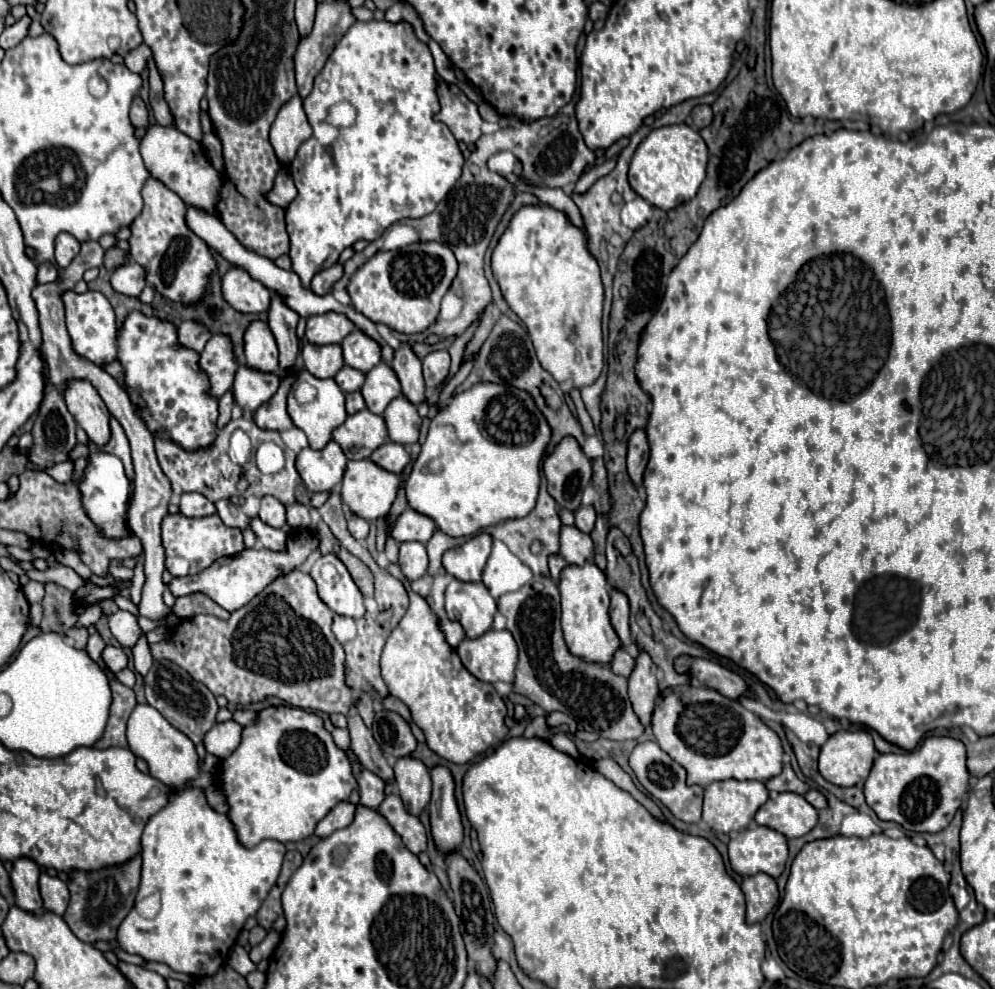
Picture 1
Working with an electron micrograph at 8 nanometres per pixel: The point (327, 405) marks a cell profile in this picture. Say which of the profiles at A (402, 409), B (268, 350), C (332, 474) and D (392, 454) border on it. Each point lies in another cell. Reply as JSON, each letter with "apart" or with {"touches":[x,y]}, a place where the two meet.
{"A":"apart","B":"apart","C":{"touches":[319,448]},"D":"apart"}

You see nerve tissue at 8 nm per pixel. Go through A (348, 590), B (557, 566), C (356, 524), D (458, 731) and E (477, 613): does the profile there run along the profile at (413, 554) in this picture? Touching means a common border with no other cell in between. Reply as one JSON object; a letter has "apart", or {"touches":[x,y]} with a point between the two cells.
{"A":"apart","B":"apart","C":"apart","D":{"touches":[402,573]},"E":"apart"}

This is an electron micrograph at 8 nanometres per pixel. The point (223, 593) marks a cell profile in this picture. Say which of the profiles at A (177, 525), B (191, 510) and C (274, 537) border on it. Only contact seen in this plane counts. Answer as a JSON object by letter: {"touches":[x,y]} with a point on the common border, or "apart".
{"A":{"touches":[211,564]},"B":"apart","C":{"touches":[275,550]}}

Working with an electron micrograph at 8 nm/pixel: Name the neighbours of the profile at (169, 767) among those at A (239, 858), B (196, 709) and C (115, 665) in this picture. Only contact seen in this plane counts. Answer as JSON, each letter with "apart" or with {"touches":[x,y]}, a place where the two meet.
{"A":{"touches":[188,787]},"B":{"touches":[170,723]},"C":"apart"}

